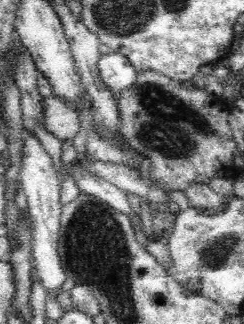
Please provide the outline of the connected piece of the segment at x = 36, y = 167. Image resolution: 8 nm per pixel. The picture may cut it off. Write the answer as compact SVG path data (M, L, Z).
M29 134L25 140L25 158L23 158L23 166L21 166L21 174L18 180L23 184L23 190L27 196L28 212L34 221L32 228L32 256L35 269L39 273L39 280L43 284L46 292L59 294L63 282L67 280L65 277L63 266L59 258L59 249L57 236L60 230L60 214L62 210L60 202L61 184L55 164L51 156L45 151L41 142L35 138L35 134Z

